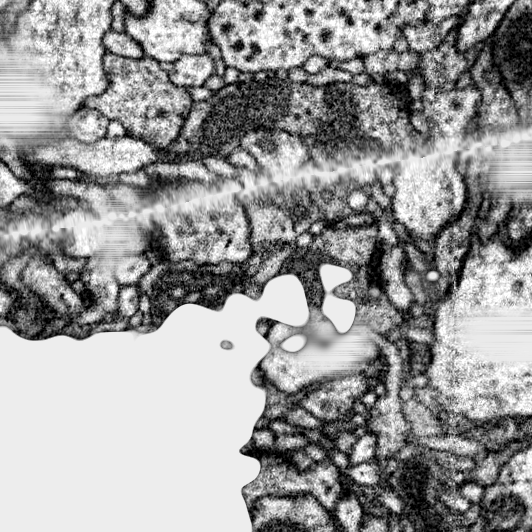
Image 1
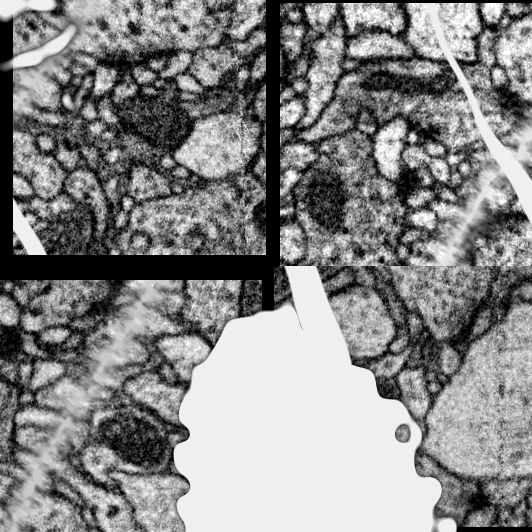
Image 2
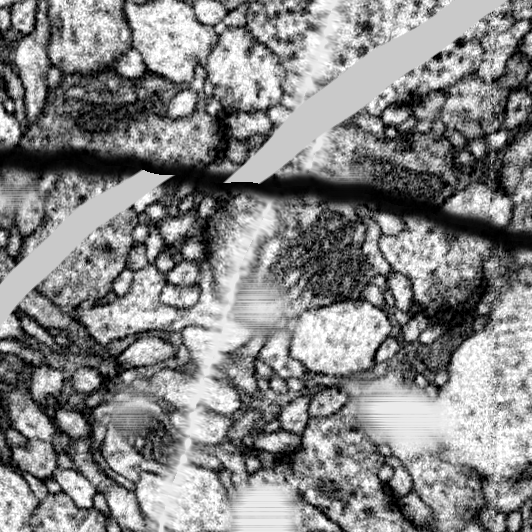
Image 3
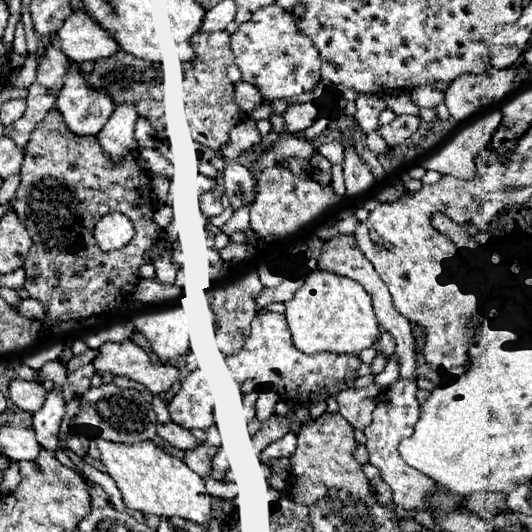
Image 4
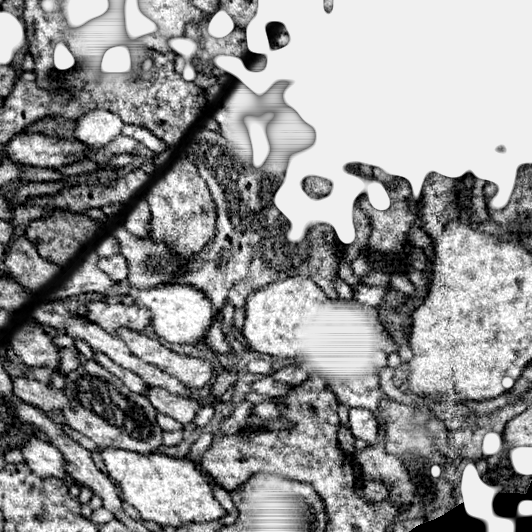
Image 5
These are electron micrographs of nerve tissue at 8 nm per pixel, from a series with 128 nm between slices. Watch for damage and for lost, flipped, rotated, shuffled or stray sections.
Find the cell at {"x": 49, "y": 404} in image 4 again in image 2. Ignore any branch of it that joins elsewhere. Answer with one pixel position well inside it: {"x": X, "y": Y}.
{"x": 64, "y": 489}

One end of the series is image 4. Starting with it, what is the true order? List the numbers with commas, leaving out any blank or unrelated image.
4, 2, 3, 5, 1

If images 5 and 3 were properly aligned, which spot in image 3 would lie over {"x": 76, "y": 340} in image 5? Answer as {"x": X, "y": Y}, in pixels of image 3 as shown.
{"x": 128, "y": 380}

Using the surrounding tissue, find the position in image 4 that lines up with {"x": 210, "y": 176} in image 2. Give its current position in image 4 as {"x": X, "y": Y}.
{"x": 448, "y": 182}

